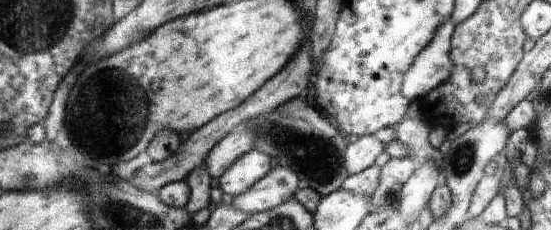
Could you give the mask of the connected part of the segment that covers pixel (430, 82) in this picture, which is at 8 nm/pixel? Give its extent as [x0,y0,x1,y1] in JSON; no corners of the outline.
[403,21,454,98]

